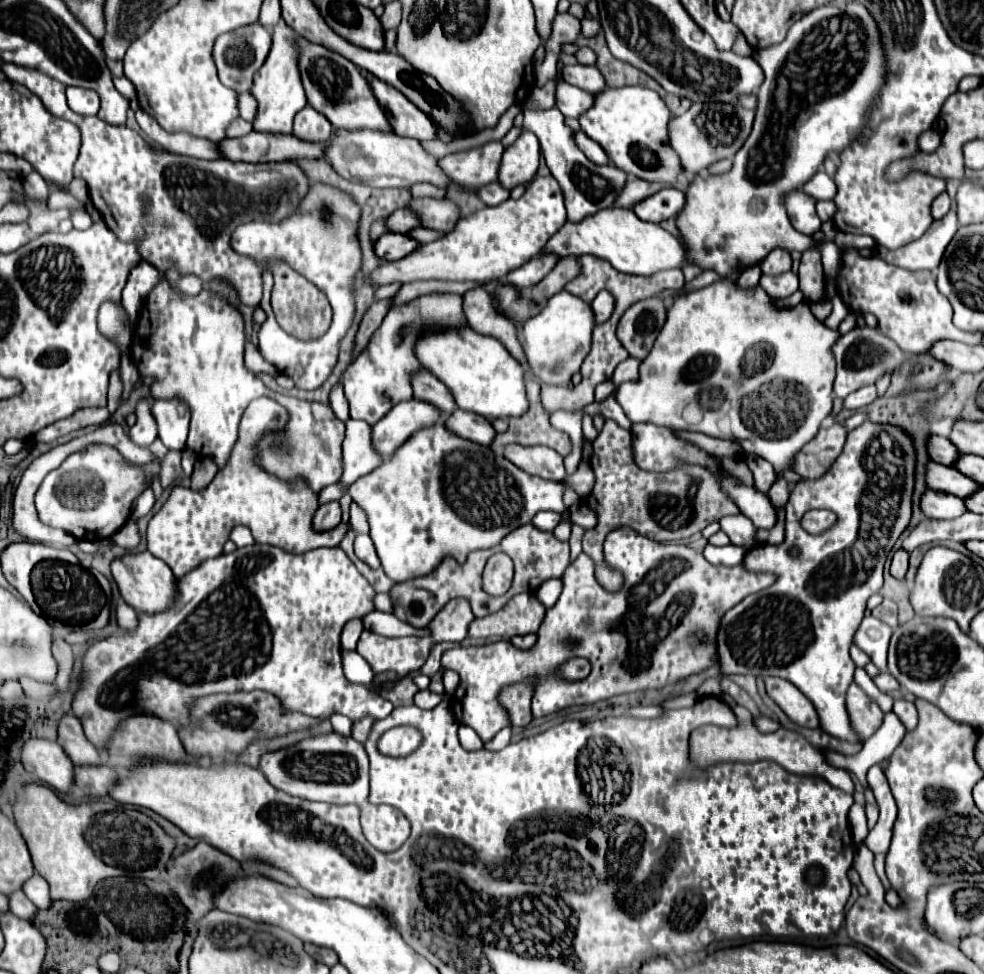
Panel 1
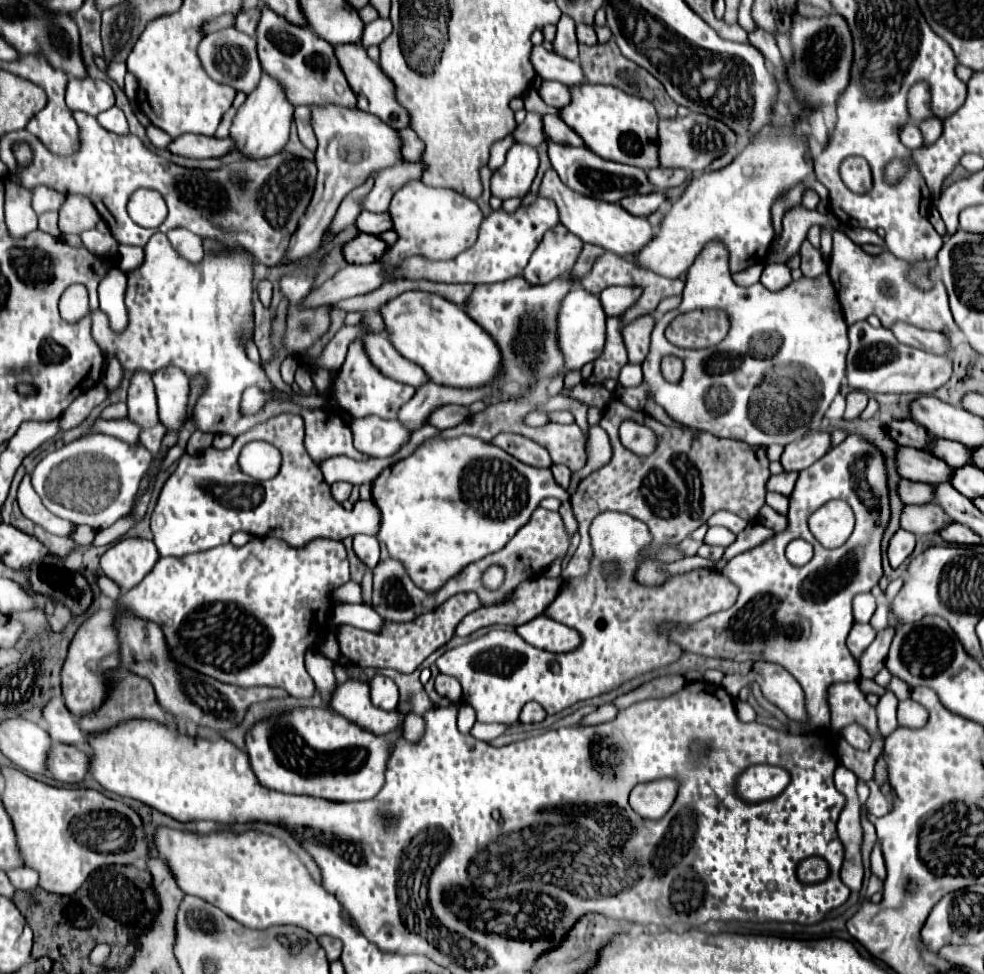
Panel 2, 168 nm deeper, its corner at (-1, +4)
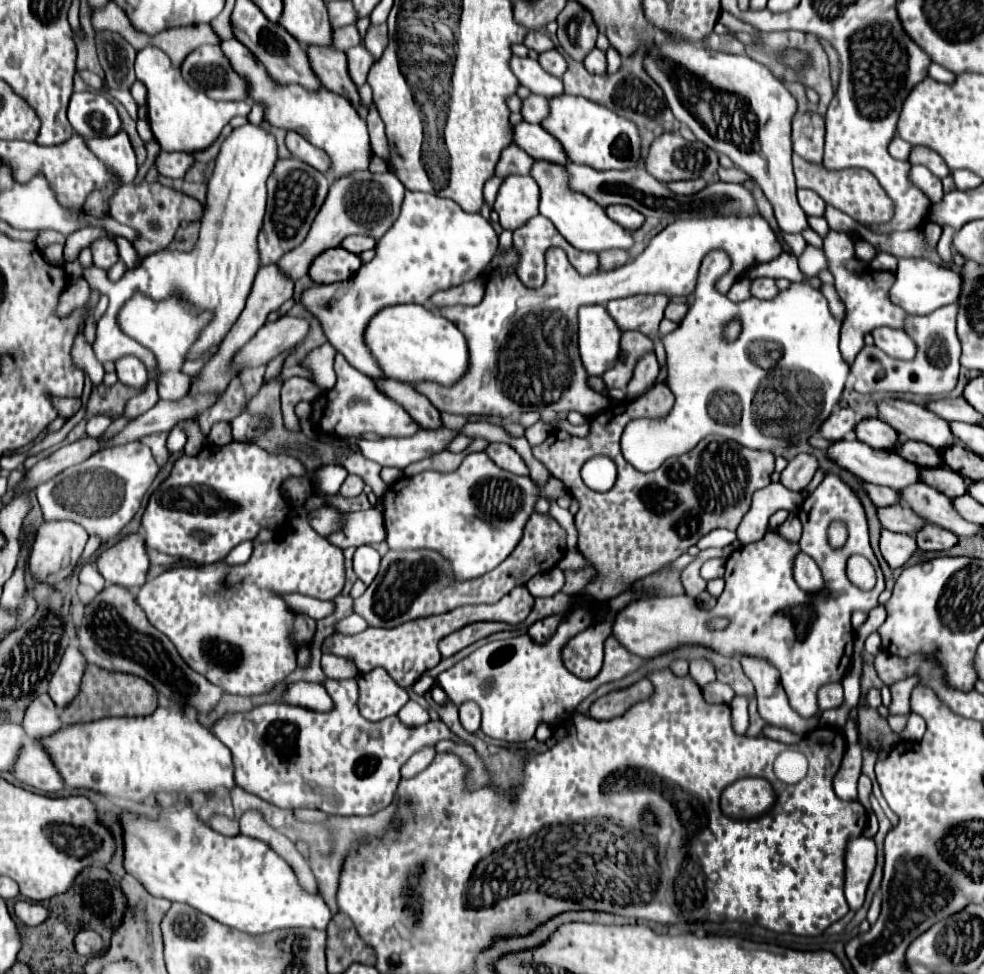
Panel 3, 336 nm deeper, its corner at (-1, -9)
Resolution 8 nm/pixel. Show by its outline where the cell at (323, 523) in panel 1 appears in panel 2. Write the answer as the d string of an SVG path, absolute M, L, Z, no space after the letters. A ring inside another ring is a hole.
M336 482L336 484L332 486L332 498L334 498L338 504L342 504L344 500L348 500L350 492L352 492L352 484L348 484L348 482Z

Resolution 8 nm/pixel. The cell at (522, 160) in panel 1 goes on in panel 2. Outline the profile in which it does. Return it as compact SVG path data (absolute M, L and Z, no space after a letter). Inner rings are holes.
M514 144L504 166L492 174L492 194L500 200L526 196L538 170L538 150L530 144Z

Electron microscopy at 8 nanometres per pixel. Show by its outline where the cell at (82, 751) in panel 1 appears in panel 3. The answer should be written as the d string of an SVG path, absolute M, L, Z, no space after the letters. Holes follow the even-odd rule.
M40 695L26 709L22 727L24 727L26 735L28 735L28 739L38 743L42 737L52 735L62 727L60 709L54 707L54 701L48 695Z

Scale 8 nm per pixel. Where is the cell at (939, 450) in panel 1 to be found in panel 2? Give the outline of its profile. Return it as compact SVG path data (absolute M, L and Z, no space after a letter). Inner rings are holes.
M892 420L888 422L890 436L900 444L900 446L912 446L918 450L930 450L932 448L932 438L924 430L924 426L912 422L912 420Z

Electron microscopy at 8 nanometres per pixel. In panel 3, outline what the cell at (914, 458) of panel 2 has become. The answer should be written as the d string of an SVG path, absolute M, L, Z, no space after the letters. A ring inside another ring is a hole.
M842 439L842 441L834 441L828 451L826 451L826 457L830 461L834 461L838 467L850 471L852 475L860 477L862 481L866 483L874 483L874 485L886 485L886 487L892 487L894 491L910 485L910 483L916 483L920 481L920 469L918 465L894 455L892 451L874 451L870 447L866 447L866 443L858 441L858 439Z

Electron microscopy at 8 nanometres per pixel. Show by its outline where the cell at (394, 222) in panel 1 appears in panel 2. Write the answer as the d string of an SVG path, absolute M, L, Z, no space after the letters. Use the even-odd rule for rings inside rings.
M362 212L356 220L356 226L360 232L366 234L382 234L386 230L392 230L392 218L390 212L382 212L382 214L374 214L374 212Z

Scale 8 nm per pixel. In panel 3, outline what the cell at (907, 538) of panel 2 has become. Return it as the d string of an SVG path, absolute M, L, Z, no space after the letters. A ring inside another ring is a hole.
M882 529L880 533L880 551L886 563L896 569L908 561L908 557L916 551L916 539L912 535L900 535L894 531Z

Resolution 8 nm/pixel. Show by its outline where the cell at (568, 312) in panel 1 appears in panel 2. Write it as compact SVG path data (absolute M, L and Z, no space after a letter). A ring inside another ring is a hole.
M580 286L572 288L558 310L558 350L562 352L564 358L564 372L570 370L580 370L584 364L592 362L602 354L604 340L606 340L606 314L602 310L600 298L594 294L588 294Z

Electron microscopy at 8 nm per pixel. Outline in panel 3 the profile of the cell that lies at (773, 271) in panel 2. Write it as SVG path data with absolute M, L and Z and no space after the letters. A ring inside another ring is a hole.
M752 279L750 295L758 299L772 299L778 293L774 279Z

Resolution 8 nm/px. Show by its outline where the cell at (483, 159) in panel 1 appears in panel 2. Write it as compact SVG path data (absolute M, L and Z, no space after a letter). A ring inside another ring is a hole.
M416 160L416 162L402 162L392 166L392 168L386 168L382 170L378 176L376 176L376 182L374 182L374 188L370 190L370 194L364 198L364 210L370 210L370 212L386 212L388 210L388 204L392 200L392 196L402 188L406 186L406 182L412 182L412 180L420 180L422 174L426 170L426 164L422 160Z

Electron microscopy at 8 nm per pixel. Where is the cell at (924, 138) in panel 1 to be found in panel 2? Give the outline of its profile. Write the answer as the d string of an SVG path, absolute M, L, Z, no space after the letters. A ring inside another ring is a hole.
M906 124L906 126L902 128L900 140L902 140L904 146L908 146L910 150L914 150L914 148L920 148L920 146L922 146L924 136L922 136L922 132L920 132L920 128L918 128L916 124Z

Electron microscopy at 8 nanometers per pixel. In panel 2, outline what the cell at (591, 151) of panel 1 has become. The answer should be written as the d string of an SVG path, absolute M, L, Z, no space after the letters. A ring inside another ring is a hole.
M544 116L544 132L554 142L562 142L566 146L584 146L582 138L558 116Z

